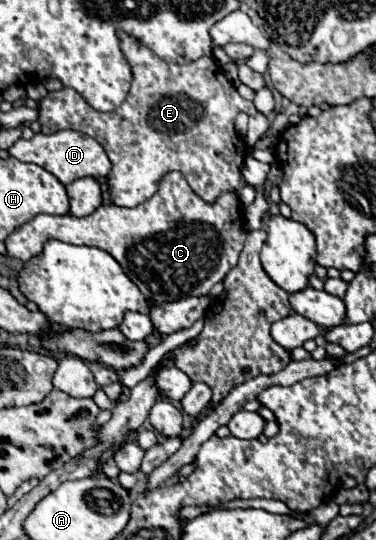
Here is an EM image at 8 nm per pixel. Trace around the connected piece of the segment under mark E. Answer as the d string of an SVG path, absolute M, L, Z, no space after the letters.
M120 32L122 38L122 52L126 54L132 66L132 86L128 98L114 108L112 112L98 112L94 110L76 90L62 88L58 92L48 92L44 100L40 100L40 126L44 134L52 134L64 128L78 130L94 138L108 154L112 162L112 170L106 176L110 200L116 206L138 206L148 200L156 190L158 182L170 170L178 170L186 174L190 188L208 204L212 204L224 192L236 192L242 184L242 162L246 158L246 144L234 130L234 120L240 112L256 114L254 102L242 98L232 82L224 76L218 62L212 58L200 58L192 64L168 64L158 58L152 50L140 46L134 38Z

